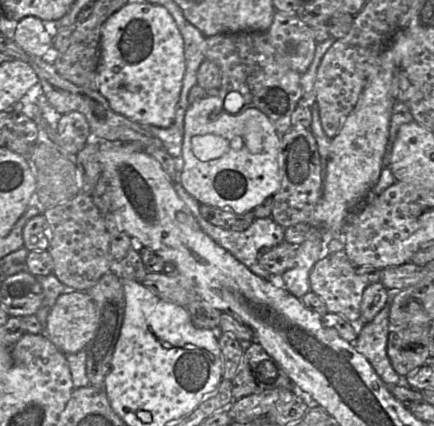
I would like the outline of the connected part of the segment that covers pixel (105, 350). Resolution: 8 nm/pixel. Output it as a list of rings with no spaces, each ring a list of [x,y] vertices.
[[[111,270],[104,274],[99,281],[86,292],[94,301],[99,318],[98,328],[94,337],[86,346],[86,372],[90,386],[104,388],[104,380],[110,370],[113,352],[123,323],[125,299],[122,280],[115,271]]]

